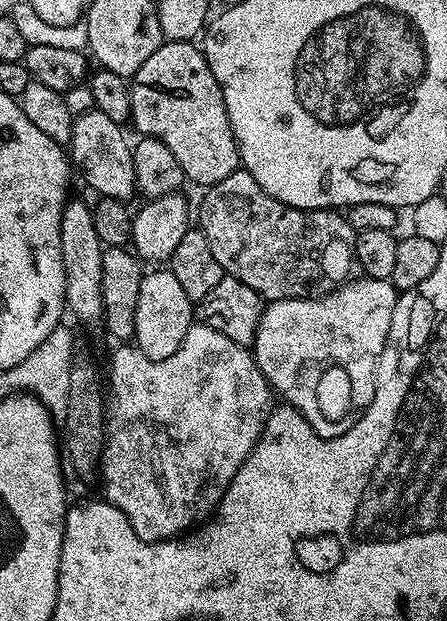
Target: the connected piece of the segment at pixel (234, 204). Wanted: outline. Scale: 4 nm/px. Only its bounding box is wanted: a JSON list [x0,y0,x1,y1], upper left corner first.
[200,169,355,300]

